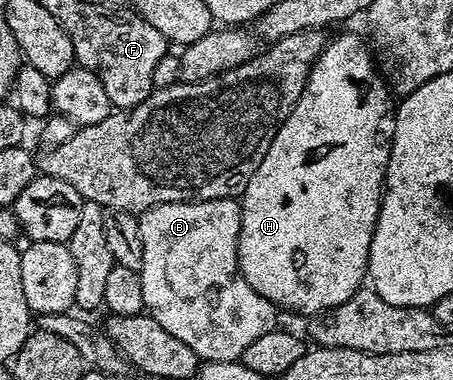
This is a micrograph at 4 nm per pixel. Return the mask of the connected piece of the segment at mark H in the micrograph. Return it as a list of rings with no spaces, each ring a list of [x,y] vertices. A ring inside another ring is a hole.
[[[340,34],[336,39],[325,45],[320,58],[312,65],[312,71],[308,77],[306,88],[294,104],[290,116],[276,129],[276,135],[270,140],[270,148],[266,148],[266,156],[262,156],[262,164],[254,168],[254,176],[250,176],[250,184],[246,184],[243,194],[238,201],[240,203],[240,235],[238,236],[238,264],[246,284],[258,292],[258,296],[266,296],[281,311],[293,310],[296,314],[308,314],[307,316],[319,316],[325,310],[332,310],[338,304],[350,300],[356,291],[361,289],[368,272],[368,257],[370,256],[370,244],[374,236],[376,221],[380,215],[380,199],[384,192],[384,177],[390,160],[390,148],[394,140],[394,128],[396,127],[396,111],[394,98],[390,93],[383,77],[378,73],[374,65],[374,54],[369,43],[364,42],[356,34]]]

